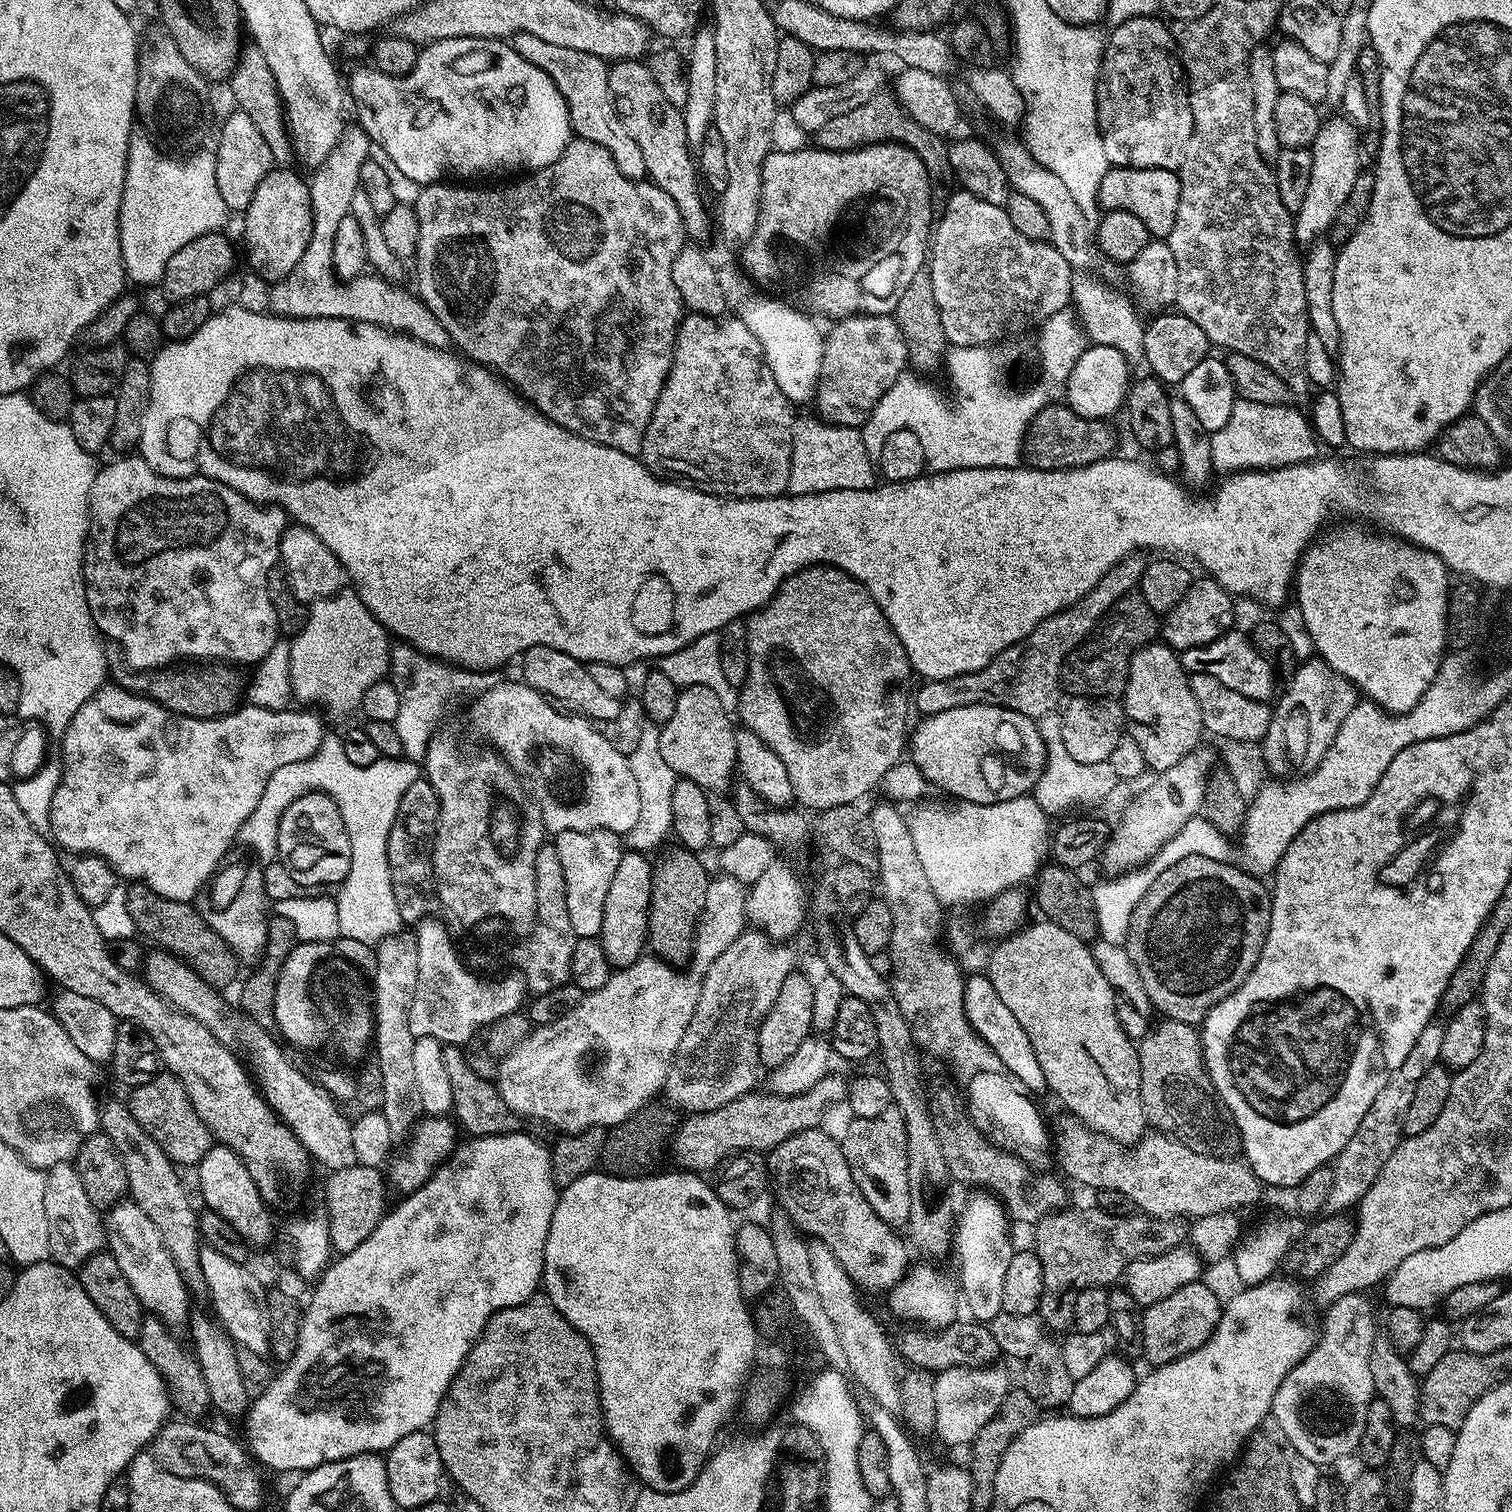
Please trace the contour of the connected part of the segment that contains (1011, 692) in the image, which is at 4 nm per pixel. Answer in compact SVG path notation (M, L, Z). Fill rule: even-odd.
M1136 554L1129 555L1111 568L1100 579L1098 586L1094 586L1094 590L1074 602L1074 606L1047 616L1026 639L1002 650L1002 654L995 656L982 670L955 676L953 680L921 683L921 688L919 685L914 692L915 711L917 708L919 715L926 717L942 714L942 710L954 710L954 706L993 704L1033 718L1056 712L1062 697L1060 675L1064 660L1096 629L1100 621L1112 611L1112 607L1139 585L1145 565L1145 561L1140 558Z

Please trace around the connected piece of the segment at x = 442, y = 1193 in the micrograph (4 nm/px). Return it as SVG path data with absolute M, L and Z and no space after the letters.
M521 1130L519 1132L507 1132L501 1136L477 1136L475 1138L468 1138L457 1143L452 1155L444 1161L440 1167L435 1168L427 1182L421 1188L407 1193L403 1197L401 1204L396 1204L385 1211L384 1217L378 1222L378 1226L374 1230L374 1234L370 1234L370 1238L366 1238L366 1242L362 1242L362 1246L357 1246L354 1250L337 1255L335 1259L329 1263L328 1267L320 1273L318 1279L315 1281L316 1289L312 1292L312 1297L308 1300L308 1308L303 1309L302 1319L300 1322L300 1333L298 1334L298 1350L294 1354L294 1358L290 1363L283 1365L282 1372L284 1372L284 1388L273 1386L267 1388L261 1396L255 1397L251 1401L250 1407L246 1413L246 1420L248 1420L248 1440L246 1439L246 1448L249 1453L255 1458L259 1465L265 1469L273 1468L276 1472L296 1472L295 1474L303 1474L310 1471L311 1468L317 1468L323 1464L330 1462L338 1462L345 1460L351 1456L357 1456L363 1452L375 1452L377 1454L387 1453L388 1449L394 1446L394 1442L398 1442L398 1438L406 1438L406 1434L414 1434L415 1432L425 1431L435 1420L438 1414L438 1406L442 1402L442 1398L446 1394L446 1390L450 1386L450 1382L458 1374L458 1370L462 1366L462 1362L468 1356L468 1351L472 1348L472 1343L482 1334L482 1330L486 1326L486 1322L496 1312L501 1312L504 1308L513 1308L522 1302L526 1302L531 1296L537 1295L538 1289L541 1287L544 1278L544 1251L546 1250L546 1238L550 1234L550 1222L552 1215L556 1209L556 1197L558 1195L558 1185L554 1182L552 1177L552 1158L547 1147L543 1148L538 1141L532 1136L527 1136L527 1131Z

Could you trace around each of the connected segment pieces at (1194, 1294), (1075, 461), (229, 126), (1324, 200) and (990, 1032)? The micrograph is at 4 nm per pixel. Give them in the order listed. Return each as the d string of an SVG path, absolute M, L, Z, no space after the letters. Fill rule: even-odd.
M1195 1282L1184 1285L1180 1289L1174 1290L1172 1294L1167 1294L1166 1298L1162 1298L1161 1301L1145 1307L1140 1316L1140 1337L1144 1343L1143 1359L1149 1360L1149 1365L1152 1366L1169 1364L1194 1350L1198 1350L1198 1346L1205 1344L1214 1334L1222 1311L1222 1300L1216 1297L1216 1292L1215 1287L1208 1287L1203 1282Z
M1067 403L1047 404L1030 422L1024 436L1023 459L1029 468L1066 470L1090 466L1099 460L1109 459L1116 448L1116 432L1108 420L1091 420L1074 414Z
M232 110L220 128L214 155L218 194L222 194L222 202L226 202L229 213L242 214L254 199L254 190L258 190L258 182L262 182L262 178L266 178L266 174L274 167L270 146L266 146L266 138L262 138L258 126L250 122L247 114Z
M1346 118L1340 120L1325 119L1312 143L1312 169L1310 170L1310 187L1306 189L1306 199L1294 214L1296 239L1307 246L1319 240L1331 228L1342 202L1354 187L1354 178L1362 171L1360 165L1360 140L1358 130Z
M969 975L964 982L964 1013L970 1026L990 1046L990 1050L1000 1059L1000 1067L1029 1093L1049 1091L1046 1074L1042 1074L1042 1066L1034 1054L1034 1046L1030 1046L1030 1038L1026 1038L1026 1030L1014 1018L1014 1013L1007 1008L999 996L998 990L988 981L987 975Z

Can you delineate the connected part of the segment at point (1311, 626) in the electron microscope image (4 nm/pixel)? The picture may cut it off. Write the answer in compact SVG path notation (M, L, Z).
M1360 528L1325 531L1309 544L1294 577L1294 600L1296 596L1300 603L1300 616L1316 647L1315 655L1363 695L1365 692L1371 703L1389 714L1403 714L1426 694L1446 655L1450 573L1448 567L1425 548L1417 548L1407 540L1380 530L1371 531L1363 532Z

